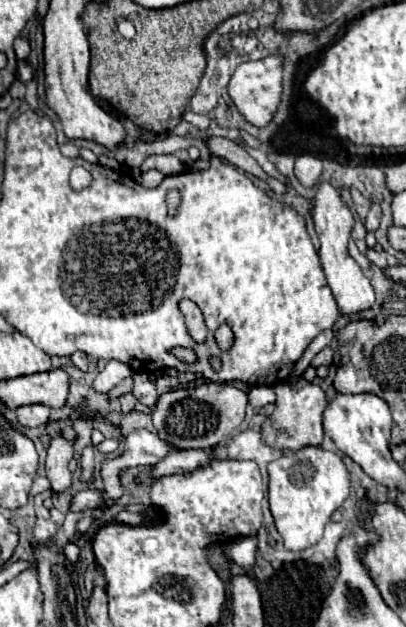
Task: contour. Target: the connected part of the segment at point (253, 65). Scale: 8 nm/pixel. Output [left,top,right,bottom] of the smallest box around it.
[229,54,283,128]

